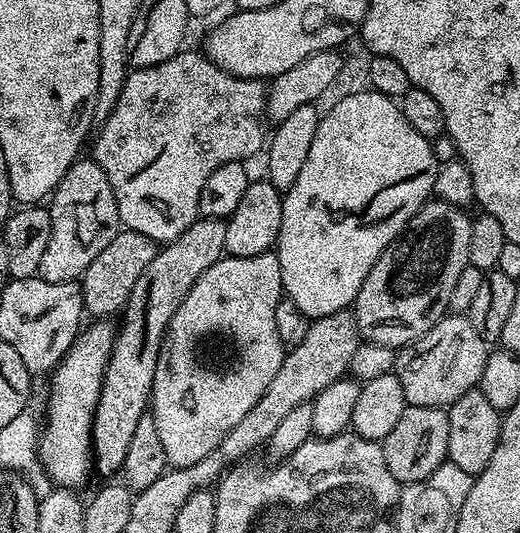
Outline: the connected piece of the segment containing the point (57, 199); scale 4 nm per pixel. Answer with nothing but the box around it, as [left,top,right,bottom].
[39,159,121,283]

